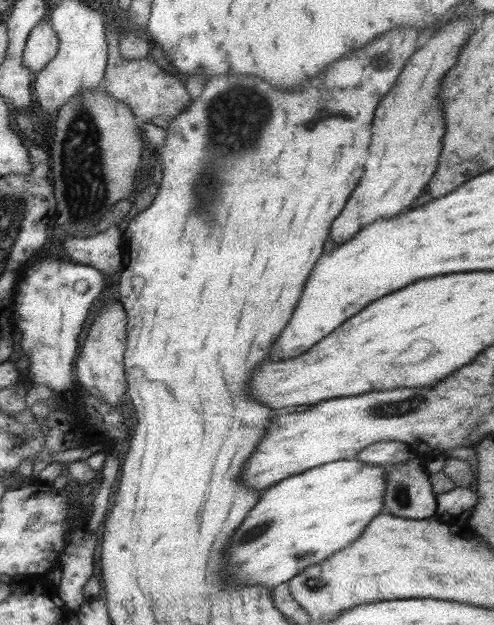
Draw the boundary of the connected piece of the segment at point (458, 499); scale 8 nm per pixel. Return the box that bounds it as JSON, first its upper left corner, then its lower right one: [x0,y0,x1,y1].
[434,487,478,527]

